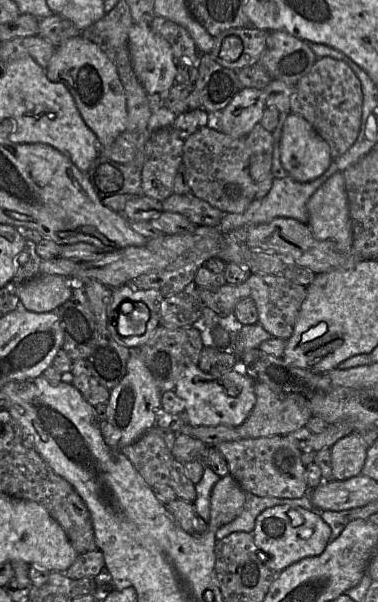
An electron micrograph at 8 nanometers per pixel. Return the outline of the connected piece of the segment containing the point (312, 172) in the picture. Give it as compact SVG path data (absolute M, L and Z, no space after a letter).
M291 112L282 130L280 162L290 177L306 183L320 177L329 168L331 150L303 116Z

